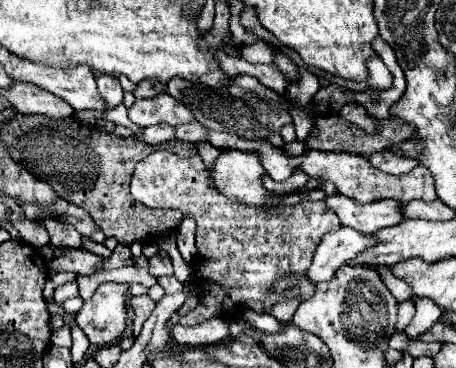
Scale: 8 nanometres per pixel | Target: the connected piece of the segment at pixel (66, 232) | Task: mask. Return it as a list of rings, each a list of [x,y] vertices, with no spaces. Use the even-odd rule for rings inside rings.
[[[53,218],[45,220],[45,228],[49,232],[49,242],[55,246],[63,246],[63,248],[81,248],[81,234],[67,224],[61,224]]]

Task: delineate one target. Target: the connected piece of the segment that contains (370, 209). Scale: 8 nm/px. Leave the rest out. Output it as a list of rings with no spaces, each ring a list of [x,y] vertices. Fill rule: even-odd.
[[[341,194],[327,196],[325,204],[329,210],[333,210],[341,224],[361,228],[361,232],[377,232],[381,228],[387,228],[391,224],[399,224],[403,216],[399,214],[399,202],[395,200],[377,200],[369,204],[357,204]]]

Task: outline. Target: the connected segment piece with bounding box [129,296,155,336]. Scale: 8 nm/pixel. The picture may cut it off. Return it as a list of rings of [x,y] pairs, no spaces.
[[[135,296],[129,298],[129,308],[133,312],[133,334],[137,336],[141,332],[143,322],[149,318],[149,314],[155,308],[155,302],[149,296]]]

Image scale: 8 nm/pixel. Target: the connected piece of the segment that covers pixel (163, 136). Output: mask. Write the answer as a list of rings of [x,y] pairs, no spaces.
[[[155,124],[155,126],[149,126],[149,128],[139,128],[139,132],[135,132],[135,138],[145,142],[145,144],[159,146],[163,142],[175,140],[175,130],[167,124]]]

